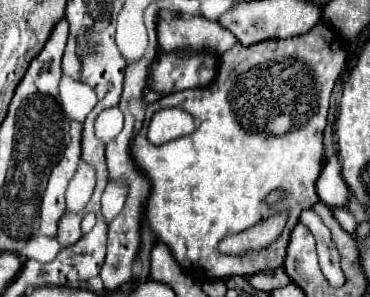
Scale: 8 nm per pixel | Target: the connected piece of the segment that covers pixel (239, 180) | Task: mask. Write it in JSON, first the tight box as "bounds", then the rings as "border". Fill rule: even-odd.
{"bounds":[133,22,349,280],"border":[[[327,22],[315,24],[311,32],[297,38],[265,40],[251,46],[235,42],[233,48],[221,56],[219,72],[209,86],[175,92],[163,100],[165,106],[179,106],[195,118],[197,128],[193,140],[171,140],[161,146],[151,144],[147,136],[137,136],[133,140],[133,158],[153,184],[145,206],[149,226],[157,238],[171,248],[179,266],[191,278],[221,280],[231,276],[253,276],[267,268],[283,266],[293,226],[299,222],[303,210],[319,202],[315,182],[323,168],[323,130],[327,124],[331,90],[345,66],[347,52],[349,46],[345,38]],[[273,190],[283,190],[285,196],[269,206],[265,200]],[[281,210],[289,212],[289,220],[283,234],[267,250],[249,250],[235,256],[217,250],[223,236],[243,232]]]}

